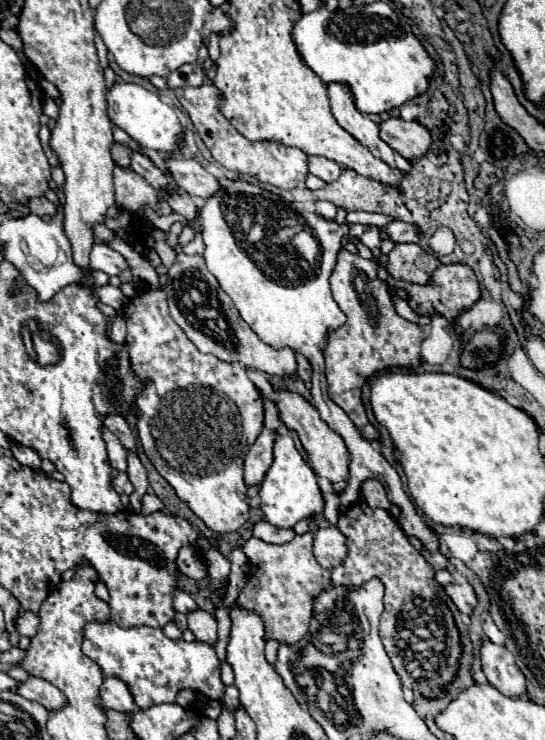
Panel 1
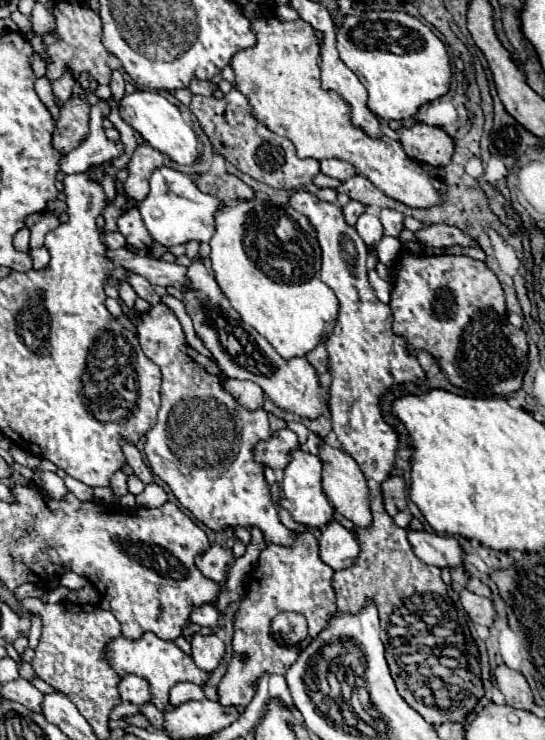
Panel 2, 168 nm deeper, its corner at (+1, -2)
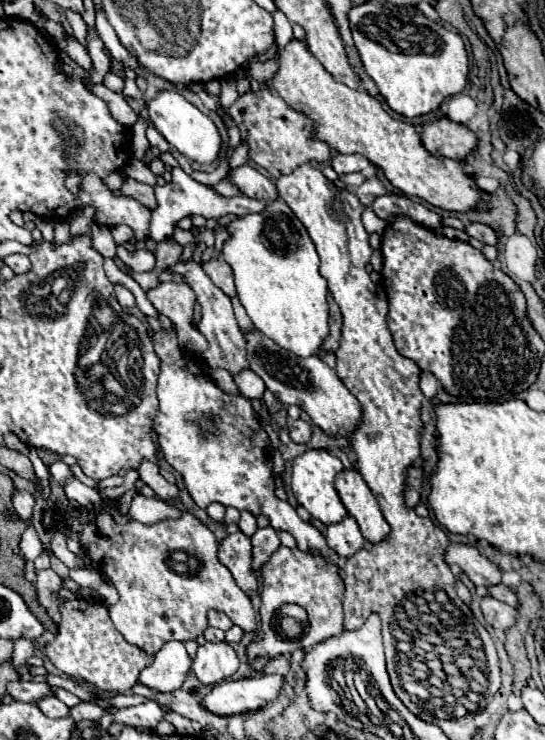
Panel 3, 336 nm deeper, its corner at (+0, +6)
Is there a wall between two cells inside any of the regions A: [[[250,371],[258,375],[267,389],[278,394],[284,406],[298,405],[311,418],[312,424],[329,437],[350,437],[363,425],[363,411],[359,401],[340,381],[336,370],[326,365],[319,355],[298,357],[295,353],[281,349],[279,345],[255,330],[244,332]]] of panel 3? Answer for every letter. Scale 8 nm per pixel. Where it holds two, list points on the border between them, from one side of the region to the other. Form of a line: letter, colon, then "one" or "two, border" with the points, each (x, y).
A: one

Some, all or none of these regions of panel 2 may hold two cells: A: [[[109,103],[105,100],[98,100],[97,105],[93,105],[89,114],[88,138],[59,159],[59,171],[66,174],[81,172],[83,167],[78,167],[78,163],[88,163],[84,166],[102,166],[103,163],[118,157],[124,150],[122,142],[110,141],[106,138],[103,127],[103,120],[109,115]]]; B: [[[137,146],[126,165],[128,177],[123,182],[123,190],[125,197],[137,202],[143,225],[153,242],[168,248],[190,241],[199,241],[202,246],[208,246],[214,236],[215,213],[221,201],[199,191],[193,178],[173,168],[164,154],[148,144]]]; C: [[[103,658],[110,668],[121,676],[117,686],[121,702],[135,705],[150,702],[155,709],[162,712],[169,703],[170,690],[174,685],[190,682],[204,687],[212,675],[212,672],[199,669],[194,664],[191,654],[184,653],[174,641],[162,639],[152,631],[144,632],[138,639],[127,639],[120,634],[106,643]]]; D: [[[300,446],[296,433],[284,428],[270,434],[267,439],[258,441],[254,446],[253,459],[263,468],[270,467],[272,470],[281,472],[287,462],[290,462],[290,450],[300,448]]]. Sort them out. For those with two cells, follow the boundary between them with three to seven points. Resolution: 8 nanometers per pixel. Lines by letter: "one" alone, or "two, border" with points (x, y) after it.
A: one
B: two, border (169, 164), (158, 166), (151, 173), (148, 179), (147, 194), (137, 204)
C: two, border (121, 676), (131, 673), (144, 679), (148, 685), (149, 701)
D: one

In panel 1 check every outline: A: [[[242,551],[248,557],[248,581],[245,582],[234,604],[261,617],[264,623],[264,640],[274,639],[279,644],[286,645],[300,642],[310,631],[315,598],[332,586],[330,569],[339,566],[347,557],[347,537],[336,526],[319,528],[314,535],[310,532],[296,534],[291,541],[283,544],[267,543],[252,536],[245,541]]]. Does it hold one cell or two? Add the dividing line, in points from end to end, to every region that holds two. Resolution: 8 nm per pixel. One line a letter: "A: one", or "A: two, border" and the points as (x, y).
A: two, border (314, 535), (311, 548), (312, 554), (323, 567), (329, 570)

